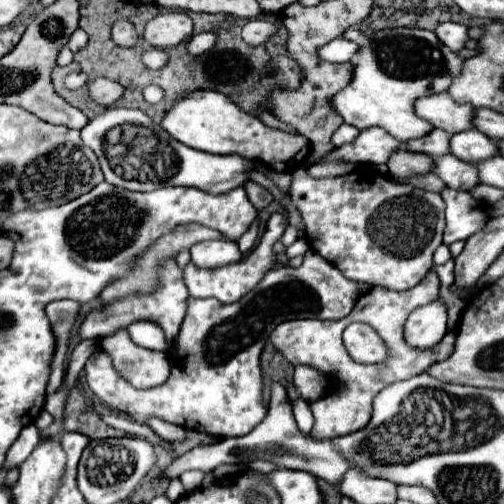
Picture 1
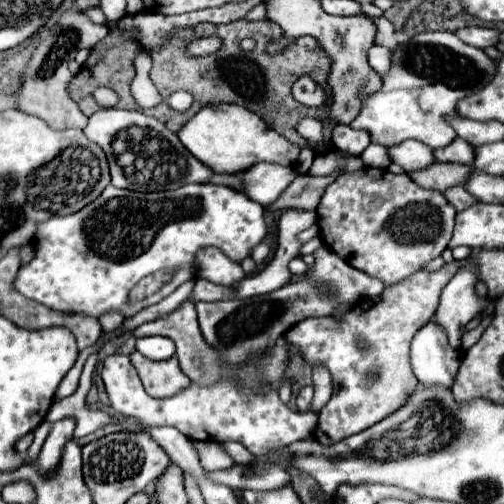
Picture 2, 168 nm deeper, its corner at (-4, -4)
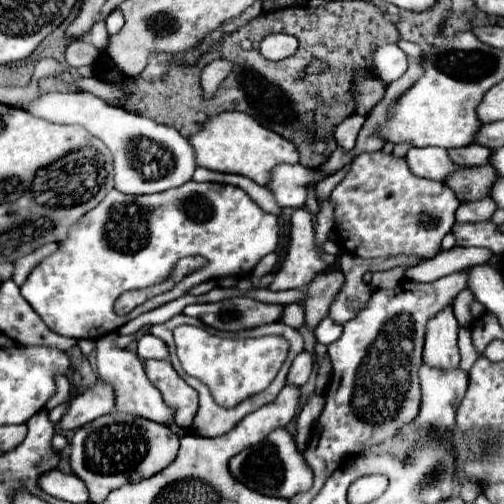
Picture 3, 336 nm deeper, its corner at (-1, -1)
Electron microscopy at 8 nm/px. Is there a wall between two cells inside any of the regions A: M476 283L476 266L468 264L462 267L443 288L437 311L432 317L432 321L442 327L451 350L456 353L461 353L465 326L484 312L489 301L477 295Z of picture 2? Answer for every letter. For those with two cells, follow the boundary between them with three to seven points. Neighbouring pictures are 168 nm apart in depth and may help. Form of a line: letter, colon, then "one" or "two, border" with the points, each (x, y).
A: one

